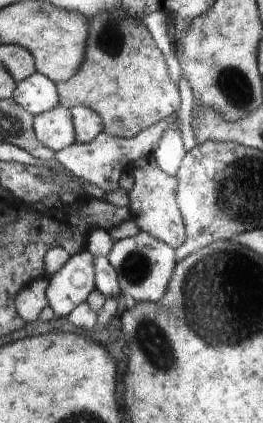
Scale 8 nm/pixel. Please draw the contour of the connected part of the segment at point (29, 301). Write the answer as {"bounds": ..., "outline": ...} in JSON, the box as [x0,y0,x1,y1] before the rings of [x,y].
{"bounds":[17,277,51,324],"outline":[[[51,277],[38,279],[17,296],[19,313],[28,324],[41,319],[41,313],[50,306],[47,295],[50,283]]]}

